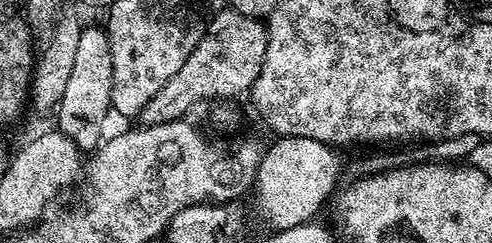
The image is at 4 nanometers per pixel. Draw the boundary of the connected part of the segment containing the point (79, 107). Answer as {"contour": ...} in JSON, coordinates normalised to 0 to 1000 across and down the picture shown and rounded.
{"contour":[[[175,99],[161,144],[161,177],[152,214],[152,251],[144,272],[144,313],[138,317],[136,358],[130,362],[128,399],[114,432],[116,473],[114,527],[144,588],[152,588],[167,621],[195,617],[207,593],[205,527],[213,514],[213,477],[226,465],[226,358],[230,354],[230,280],[226,276],[226,193],[222,144],[211,115],[197,103]]]}

